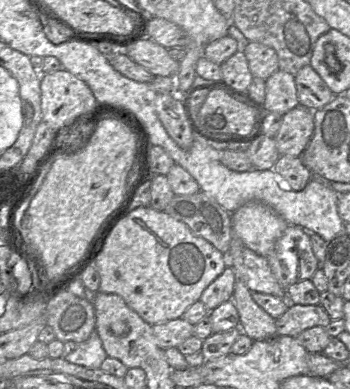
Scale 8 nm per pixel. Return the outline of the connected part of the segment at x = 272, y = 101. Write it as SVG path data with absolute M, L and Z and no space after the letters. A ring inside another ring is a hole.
M278 69L265 80L263 109L284 115L299 105L295 76Z

